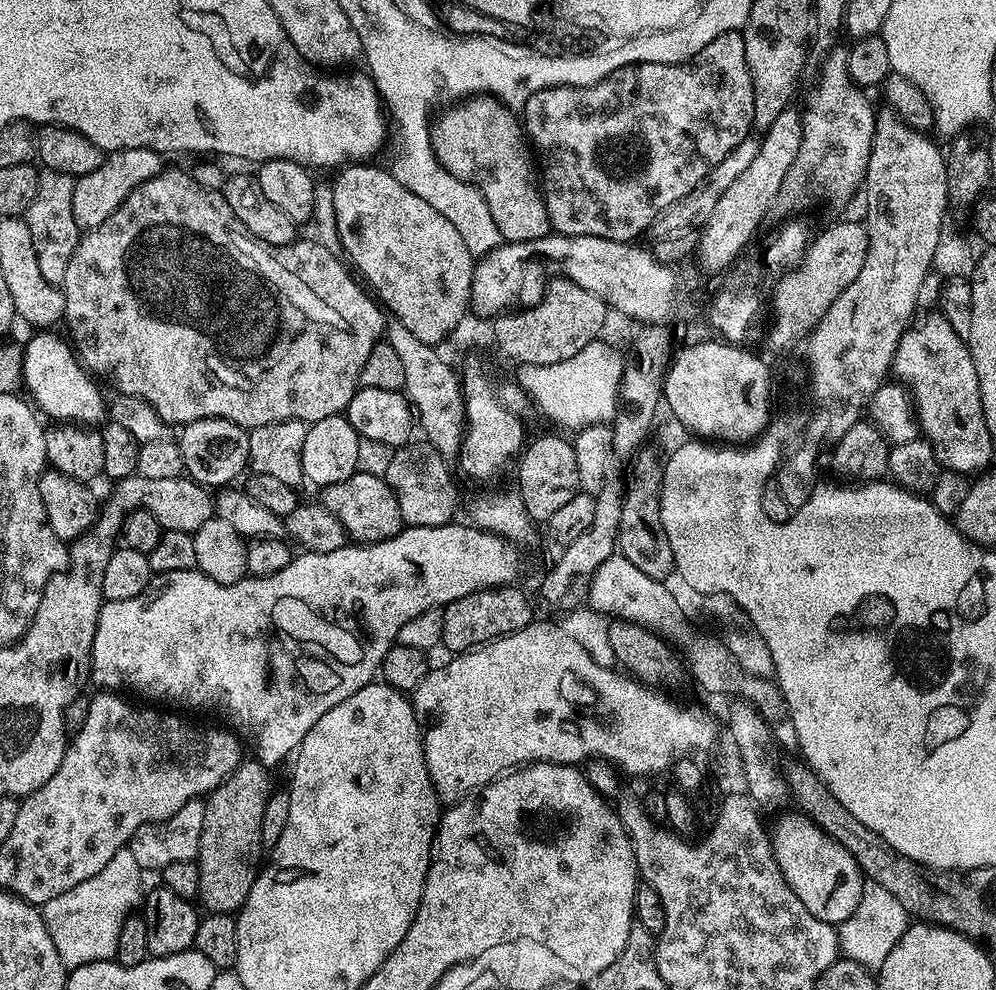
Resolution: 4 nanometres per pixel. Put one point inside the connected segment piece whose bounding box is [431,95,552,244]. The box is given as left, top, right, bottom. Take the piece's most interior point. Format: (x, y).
(481, 141)

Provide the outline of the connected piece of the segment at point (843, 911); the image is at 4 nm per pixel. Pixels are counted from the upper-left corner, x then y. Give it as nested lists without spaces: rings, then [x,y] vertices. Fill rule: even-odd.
[[[799,819],[786,820],[776,832],[774,830],[771,842],[776,861],[786,882],[794,894],[798,894],[802,906],[806,906],[814,918],[839,926],[858,907],[866,877],[856,864],[856,859],[842,845],[834,842],[834,838],[830,838],[811,820]]]

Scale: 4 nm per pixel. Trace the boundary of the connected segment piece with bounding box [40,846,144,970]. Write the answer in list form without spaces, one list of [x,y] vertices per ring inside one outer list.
[[[125,846],[119,848],[93,878],[80,882],[65,894],[41,905],[41,916],[65,969],[71,970],[90,962],[115,957],[122,922],[133,911],[132,906],[137,907],[141,903],[142,891],[139,888],[142,876],[144,870],[138,866],[134,854]]]

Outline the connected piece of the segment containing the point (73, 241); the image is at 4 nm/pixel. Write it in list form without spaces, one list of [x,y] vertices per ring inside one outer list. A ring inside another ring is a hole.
[[[40,172],[38,194],[34,202],[24,211],[22,219],[28,224],[30,238],[34,242],[34,250],[38,254],[38,266],[42,270],[42,278],[46,282],[63,285],[66,266],[80,245],[82,229],[74,222],[74,186],[76,180],[61,172]]]

